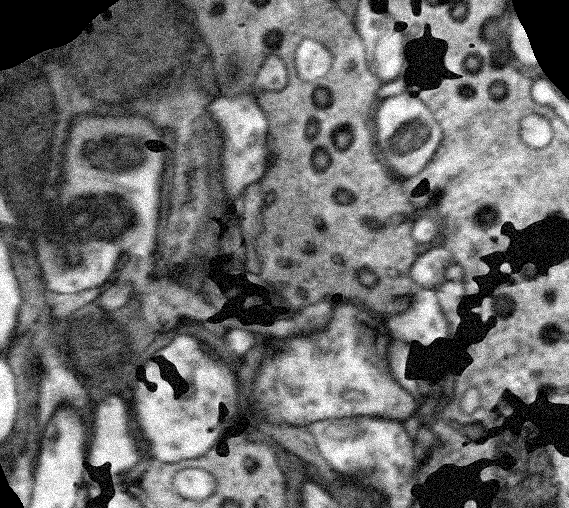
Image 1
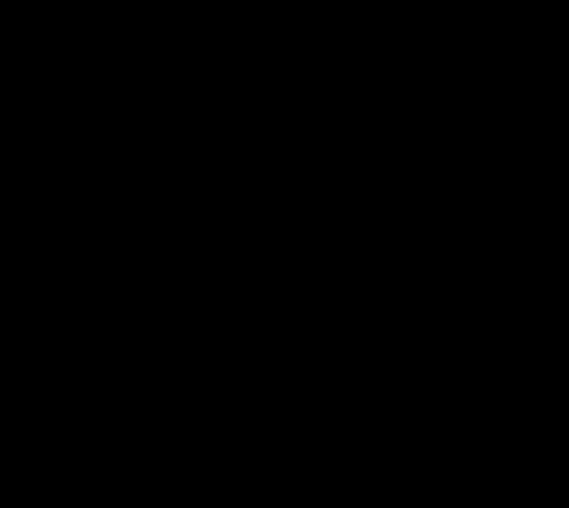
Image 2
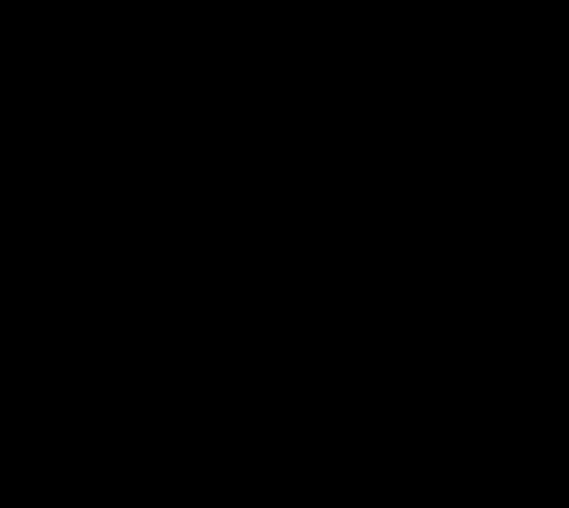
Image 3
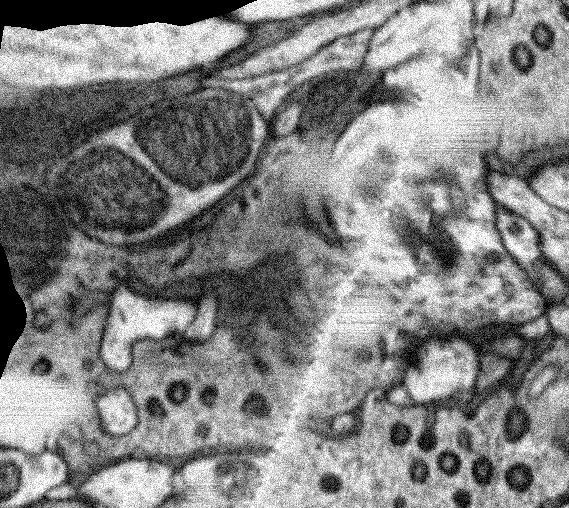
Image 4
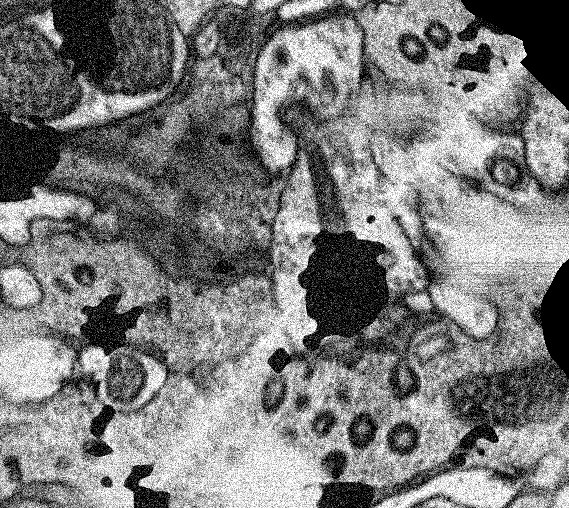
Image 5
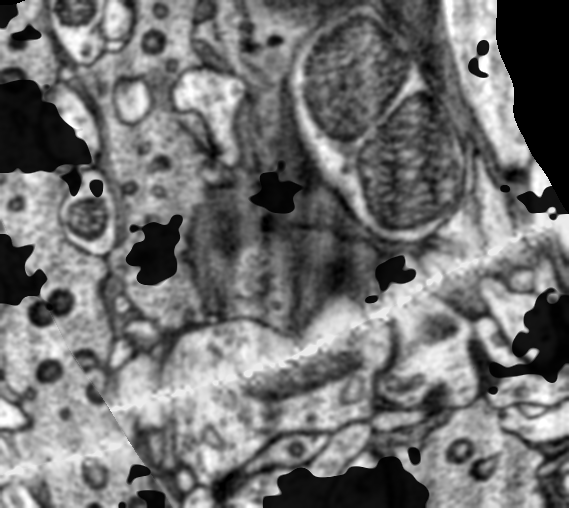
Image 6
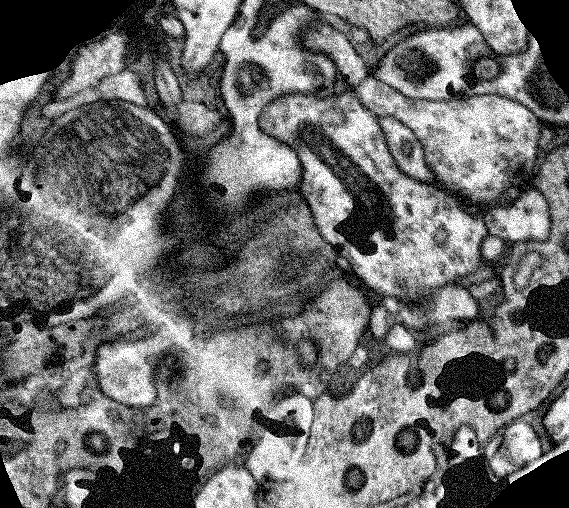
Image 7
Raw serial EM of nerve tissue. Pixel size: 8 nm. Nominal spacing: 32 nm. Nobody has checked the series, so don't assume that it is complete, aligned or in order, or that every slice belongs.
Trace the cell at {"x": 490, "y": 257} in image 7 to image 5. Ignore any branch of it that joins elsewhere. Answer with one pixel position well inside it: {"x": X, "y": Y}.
{"x": 418, "y": 303}

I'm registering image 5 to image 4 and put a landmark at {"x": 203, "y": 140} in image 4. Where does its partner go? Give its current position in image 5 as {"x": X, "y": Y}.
{"x": 124, "y": 45}

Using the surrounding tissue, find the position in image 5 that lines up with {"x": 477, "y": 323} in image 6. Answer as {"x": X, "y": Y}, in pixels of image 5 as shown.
{"x": 280, "y": 20}

